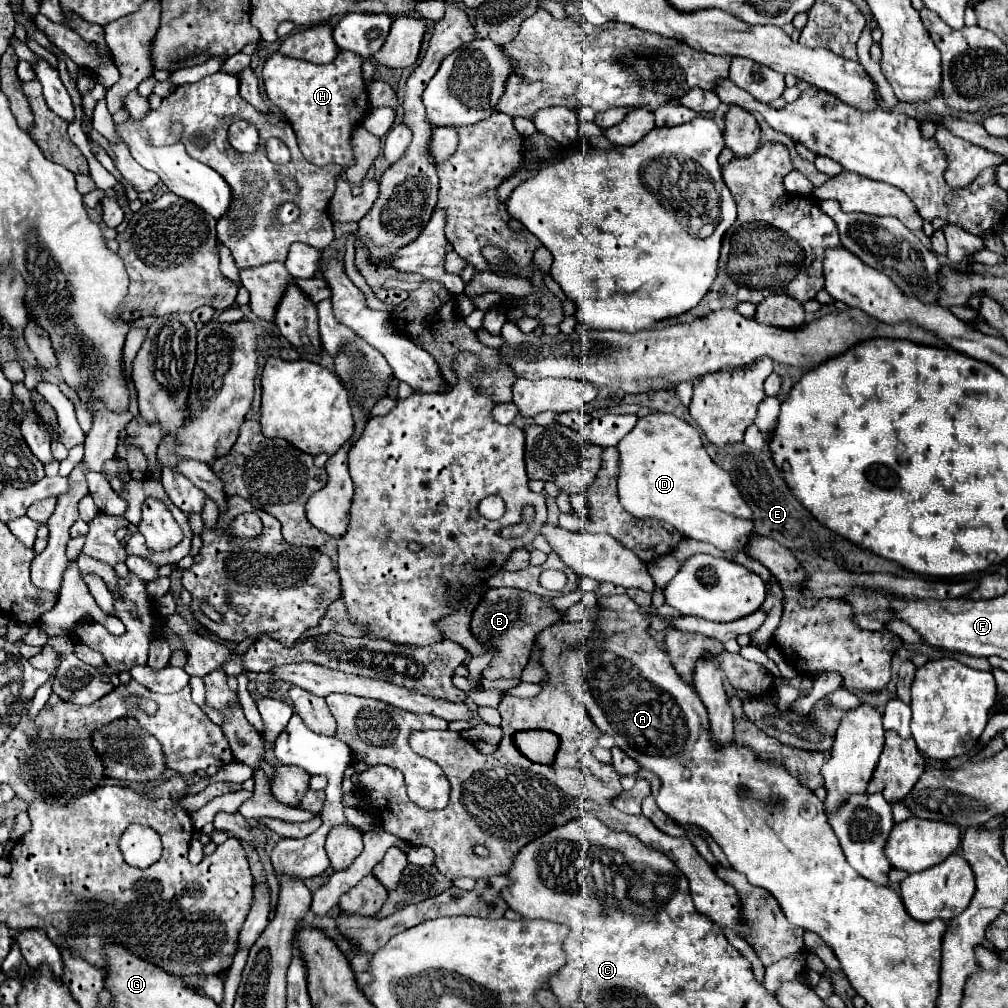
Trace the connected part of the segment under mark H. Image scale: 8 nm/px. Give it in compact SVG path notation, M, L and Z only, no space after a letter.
M340 50L338 56L330 64L312 64L306 60L298 60L298 58L290 58L280 52L274 52L264 64L262 78L264 78L264 90L270 98L270 102L284 112L290 126L294 128L294 132L298 136L298 146L300 146L304 158L316 166L336 162L336 164L348 168L354 160L354 152L352 152L352 144L350 144L352 132L370 114L370 100L368 100L368 92L366 92L364 80L362 80L362 58L348 50Z

